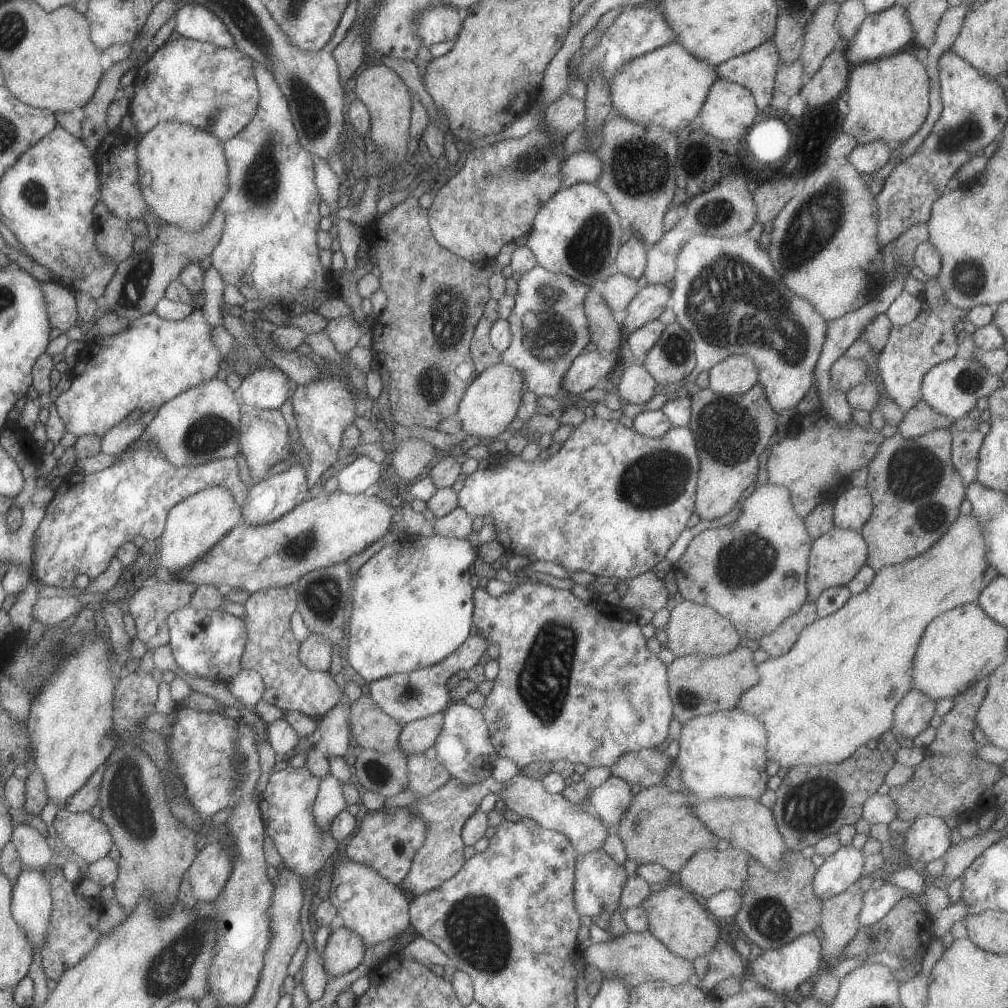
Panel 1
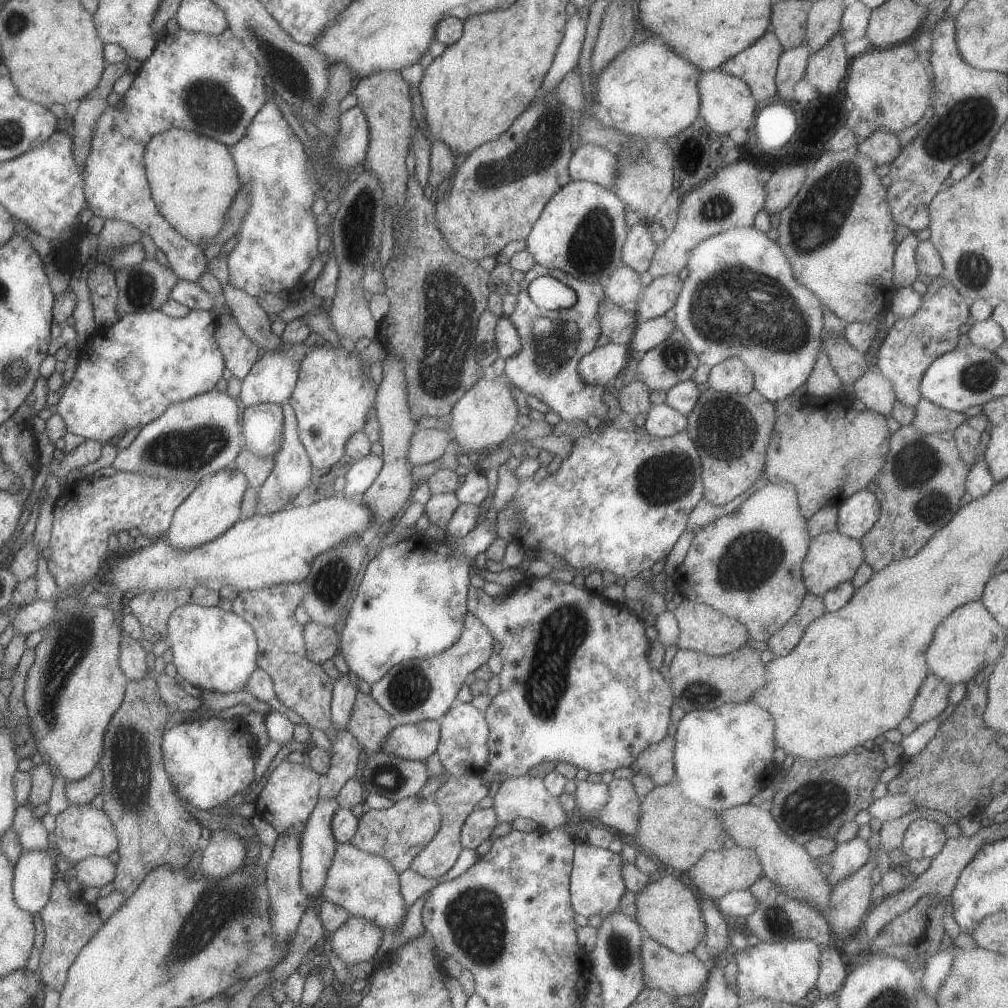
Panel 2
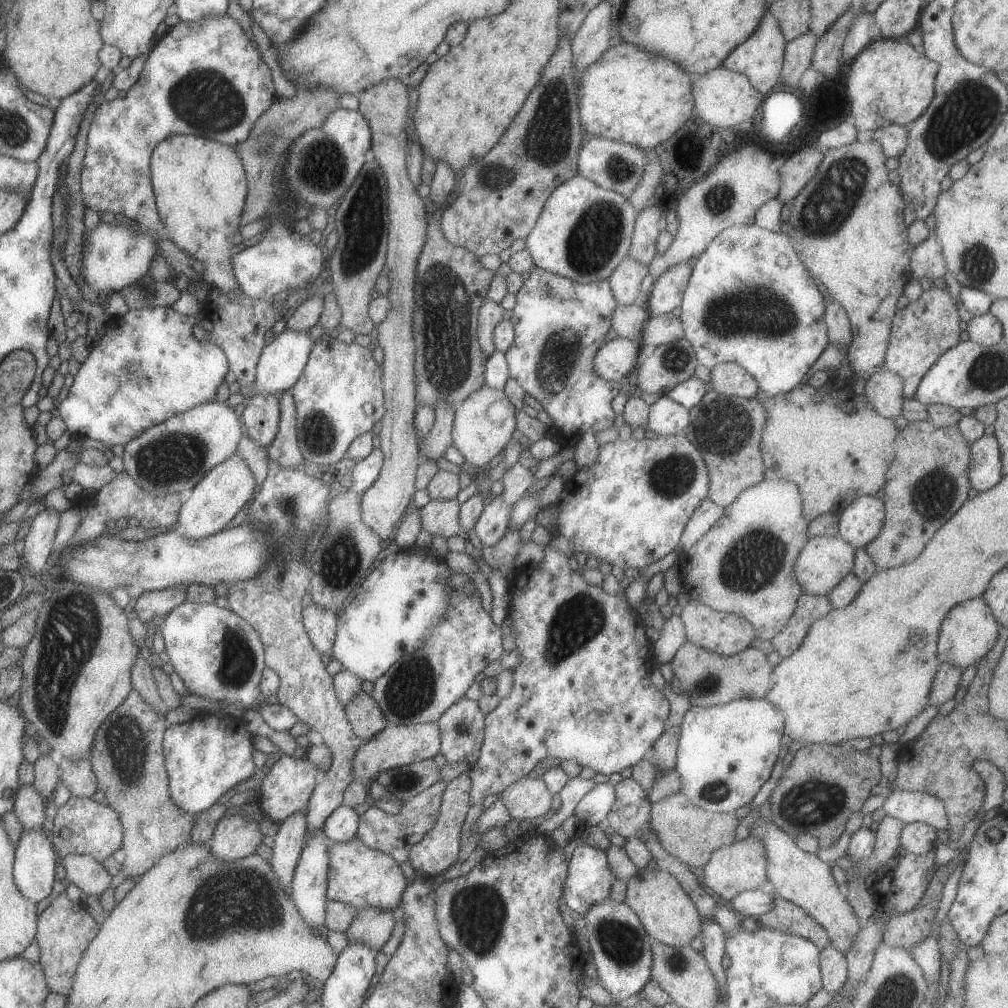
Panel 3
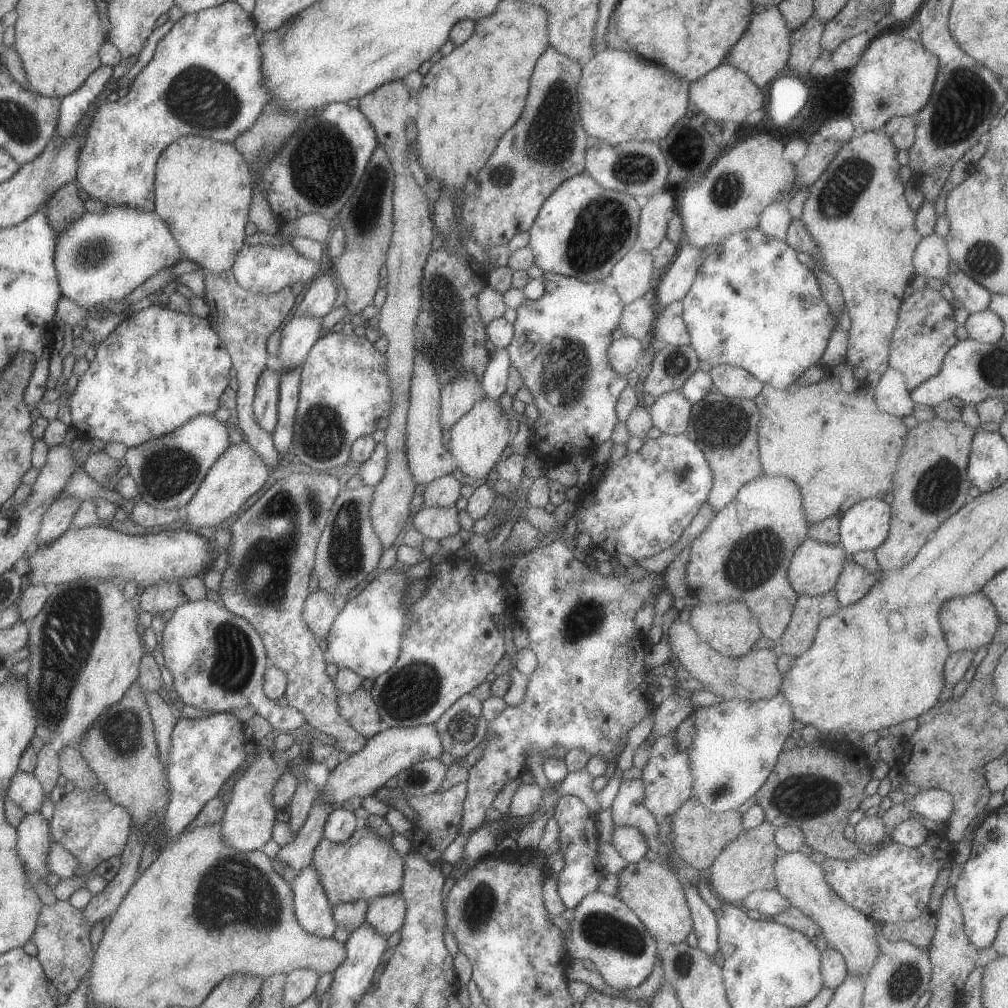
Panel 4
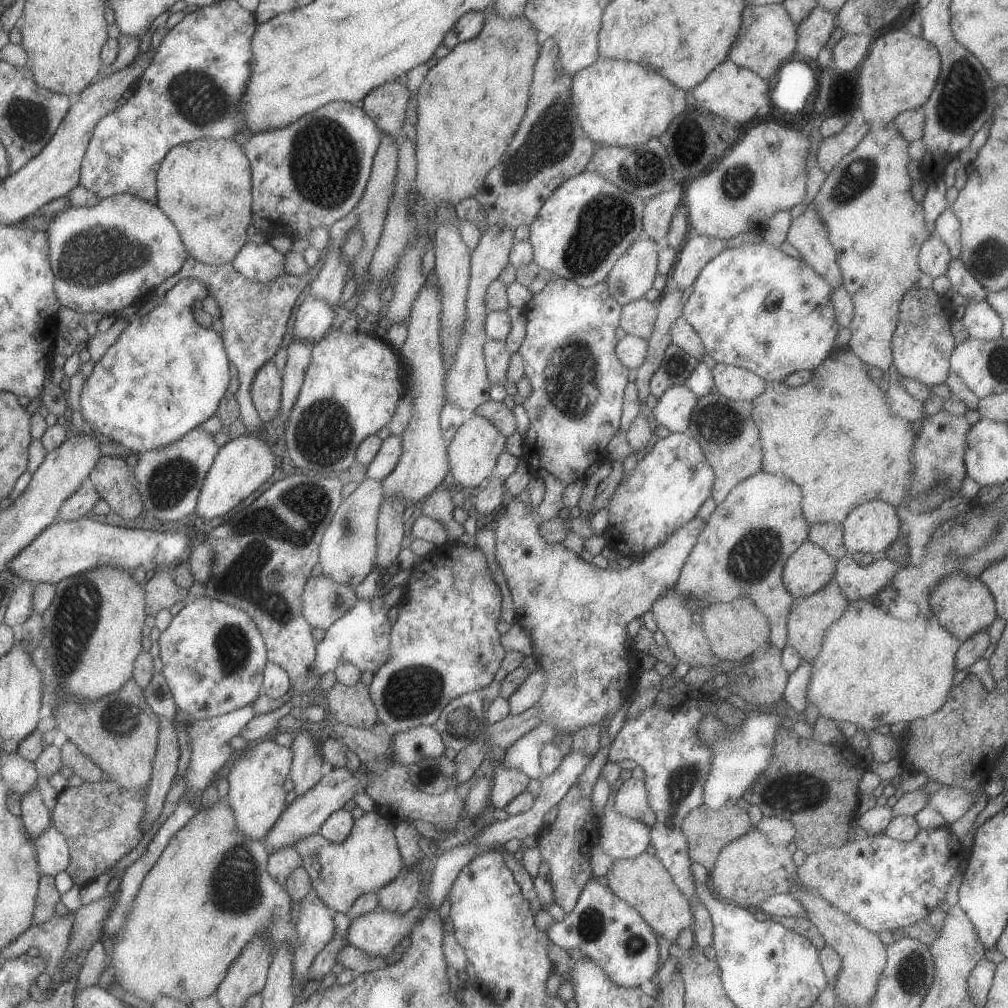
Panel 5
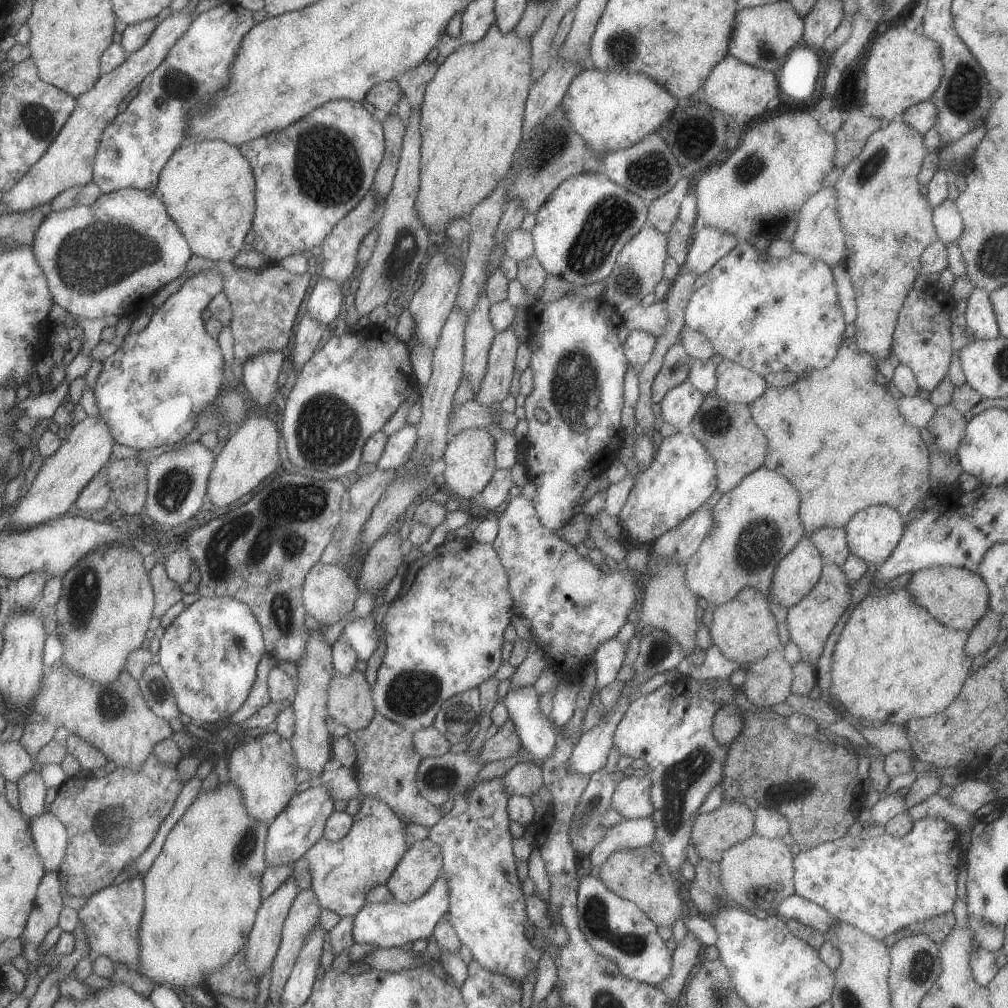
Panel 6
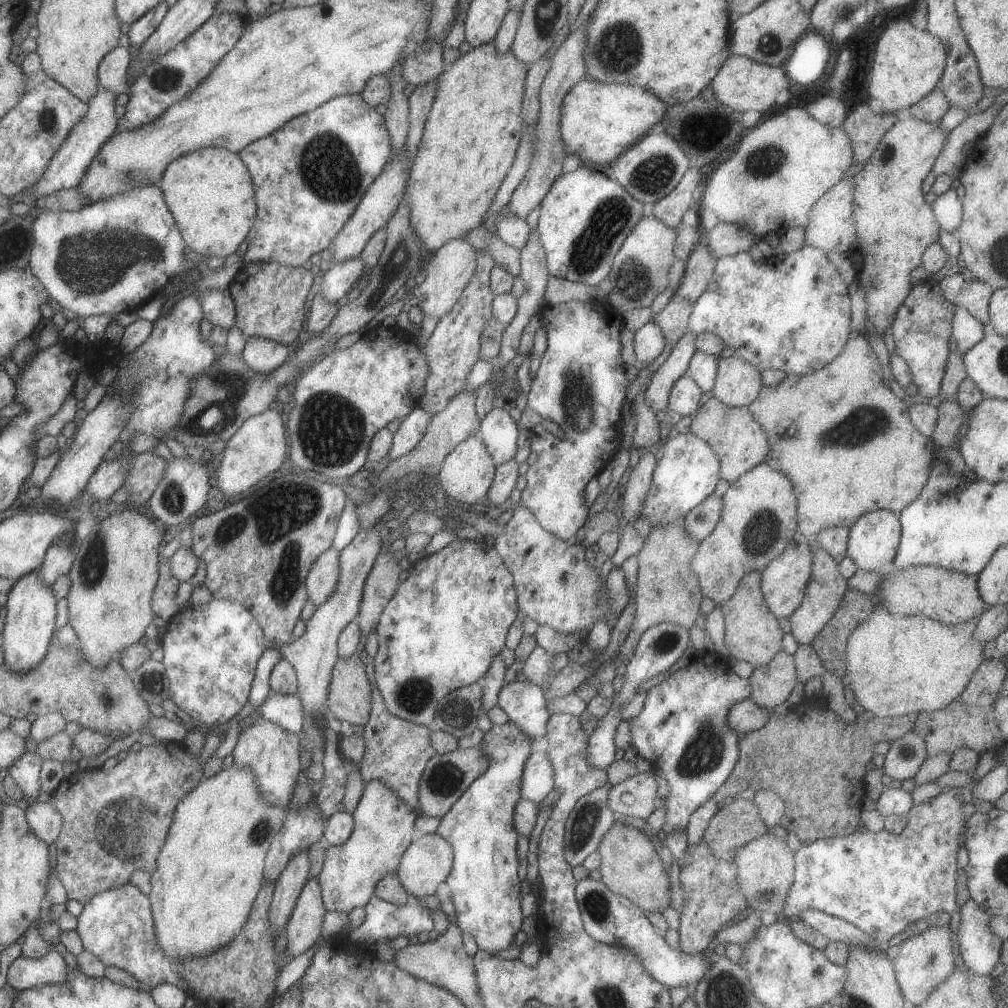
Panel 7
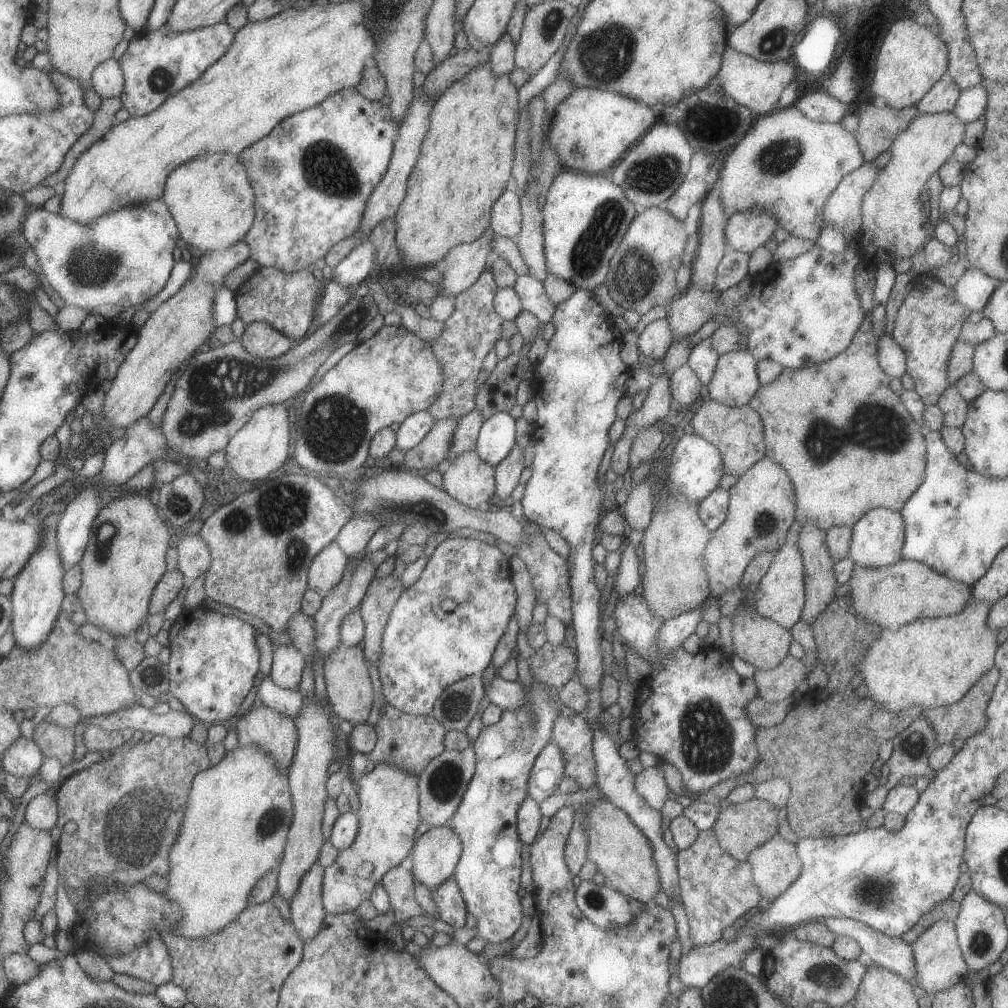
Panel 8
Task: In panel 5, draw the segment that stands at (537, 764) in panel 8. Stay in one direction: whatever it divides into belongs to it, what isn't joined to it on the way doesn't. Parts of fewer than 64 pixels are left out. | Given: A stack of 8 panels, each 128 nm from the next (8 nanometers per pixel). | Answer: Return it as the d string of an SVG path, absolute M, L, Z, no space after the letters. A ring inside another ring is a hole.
M504 767L496 769L492 777L489 800L495 808L504 808L514 797L526 791L531 780L522 771Z

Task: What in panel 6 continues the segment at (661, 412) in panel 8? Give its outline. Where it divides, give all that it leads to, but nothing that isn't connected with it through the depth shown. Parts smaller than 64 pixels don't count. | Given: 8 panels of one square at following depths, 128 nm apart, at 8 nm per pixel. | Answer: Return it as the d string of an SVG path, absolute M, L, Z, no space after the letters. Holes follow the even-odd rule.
M681 342L670 347L651 388L654 403L660 403L669 390L688 380L692 362Z

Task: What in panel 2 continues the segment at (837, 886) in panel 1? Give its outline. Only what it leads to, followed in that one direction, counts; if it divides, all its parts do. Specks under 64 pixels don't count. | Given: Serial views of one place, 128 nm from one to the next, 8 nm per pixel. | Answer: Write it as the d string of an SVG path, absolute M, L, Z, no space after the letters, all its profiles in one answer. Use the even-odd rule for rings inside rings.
M856 836L848 842L837 843L832 856L830 856L830 872L826 872L828 884L840 884L846 876L852 876L869 861L871 851L868 841Z

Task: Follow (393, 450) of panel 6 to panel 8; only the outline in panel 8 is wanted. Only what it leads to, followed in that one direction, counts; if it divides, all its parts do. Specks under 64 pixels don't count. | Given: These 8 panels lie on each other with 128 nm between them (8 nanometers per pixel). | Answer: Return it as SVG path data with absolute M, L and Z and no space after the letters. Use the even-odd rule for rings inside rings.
M419 411L408 416L404 422L400 423L400 428L396 432L396 447L405 452L417 446L426 438L426 434L434 428L435 419L428 411Z

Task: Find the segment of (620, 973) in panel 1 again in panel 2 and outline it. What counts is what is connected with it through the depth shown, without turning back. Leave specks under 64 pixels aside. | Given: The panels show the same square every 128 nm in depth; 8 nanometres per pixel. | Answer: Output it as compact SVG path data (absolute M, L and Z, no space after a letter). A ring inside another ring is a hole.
M644 936L640 946L640 960L642 960L642 974L644 974L644 986L651 989L662 990L666 994L674 996L698 996L702 997L705 989L704 984L709 978L708 965L700 962L693 952L676 954L666 946L656 942L652 938Z

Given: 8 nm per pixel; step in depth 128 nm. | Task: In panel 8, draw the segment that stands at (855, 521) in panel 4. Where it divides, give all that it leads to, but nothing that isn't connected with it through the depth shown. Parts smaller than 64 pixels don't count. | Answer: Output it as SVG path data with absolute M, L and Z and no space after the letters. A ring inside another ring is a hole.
M886 508L870 509L853 527L849 558L853 560L854 565L864 568L888 567L903 560L904 540L904 520L900 511Z

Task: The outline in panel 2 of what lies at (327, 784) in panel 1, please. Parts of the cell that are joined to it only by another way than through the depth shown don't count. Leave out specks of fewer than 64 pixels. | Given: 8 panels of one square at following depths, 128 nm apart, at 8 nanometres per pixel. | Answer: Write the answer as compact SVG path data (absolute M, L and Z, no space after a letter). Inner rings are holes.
M319 798L318 804L314 806L307 826L304 828L304 836L300 840L302 890L308 894L310 899L313 897L311 901L318 899L318 903L338 846L332 831L332 820L334 820L333 817L338 812L338 808L340 808L340 804L338 804L337 798Z

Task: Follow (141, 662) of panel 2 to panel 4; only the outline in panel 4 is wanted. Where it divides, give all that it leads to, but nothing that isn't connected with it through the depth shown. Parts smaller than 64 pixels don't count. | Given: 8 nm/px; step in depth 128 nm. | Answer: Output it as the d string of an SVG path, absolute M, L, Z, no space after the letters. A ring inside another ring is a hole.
M145 692L151 718L154 722L156 741L160 750L160 760L164 764L164 770L168 769L168 756L170 756L170 734L177 724L177 720L172 715L172 705L158 692Z

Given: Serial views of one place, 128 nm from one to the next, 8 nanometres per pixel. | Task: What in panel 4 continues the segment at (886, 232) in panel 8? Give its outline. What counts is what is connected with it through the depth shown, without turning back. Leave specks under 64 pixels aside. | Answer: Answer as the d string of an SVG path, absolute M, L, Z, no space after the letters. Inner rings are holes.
M883 130L853 137L810 186L800 216L814 242L818 240L824 270L843 291L851 319L847 363L880 375L889 370L892 334L906 287L915 278L913 257L921 240L914 228L916 213L904 195L897 152Z

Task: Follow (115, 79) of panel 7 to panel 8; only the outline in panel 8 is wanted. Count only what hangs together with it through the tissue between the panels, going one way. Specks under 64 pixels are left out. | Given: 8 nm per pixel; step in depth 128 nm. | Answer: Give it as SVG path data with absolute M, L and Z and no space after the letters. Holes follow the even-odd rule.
M115 58L102 62L93 72L92 88L102 99L120 97L125 84L122 66Z

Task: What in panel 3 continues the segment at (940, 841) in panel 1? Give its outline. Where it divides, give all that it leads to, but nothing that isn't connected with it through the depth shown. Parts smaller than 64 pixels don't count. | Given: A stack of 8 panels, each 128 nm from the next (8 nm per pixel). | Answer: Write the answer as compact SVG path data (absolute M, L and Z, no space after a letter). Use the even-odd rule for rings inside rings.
M912 822L905 824L900 838L900 849L903 853L911 853L916 856L924 856L935 850L939 845L938 830L924 822Z

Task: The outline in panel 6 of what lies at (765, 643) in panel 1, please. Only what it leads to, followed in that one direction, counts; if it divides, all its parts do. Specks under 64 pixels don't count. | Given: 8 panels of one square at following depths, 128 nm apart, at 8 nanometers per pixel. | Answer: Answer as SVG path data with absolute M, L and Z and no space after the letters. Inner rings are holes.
M824 560L819 581L800 602L796 603L796 606L787 610L787 625L791 640L798 646L802 660L816 665L836 622L844 612L851 609L851 590L852 585L846 580L841 567Z

